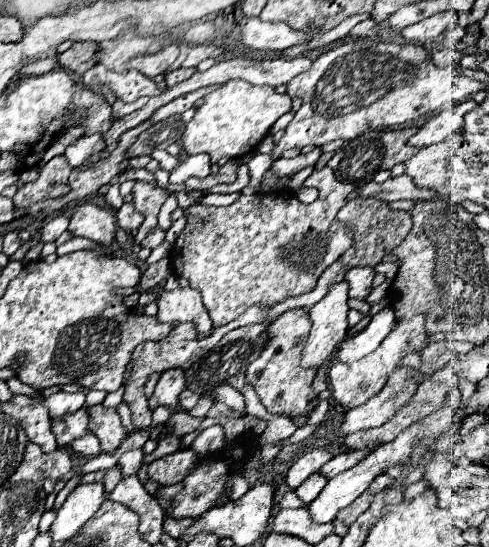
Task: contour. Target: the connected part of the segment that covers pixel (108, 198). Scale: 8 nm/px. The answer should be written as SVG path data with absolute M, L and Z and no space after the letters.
M112 184L112 186L110 186L110 190L108 190L108 192L106 192L106 196L104 196L104 202L114 210L118 210L120 206L124 204L124 200L122 200L122 196L120 196L118 188L120 188L120 184Z

